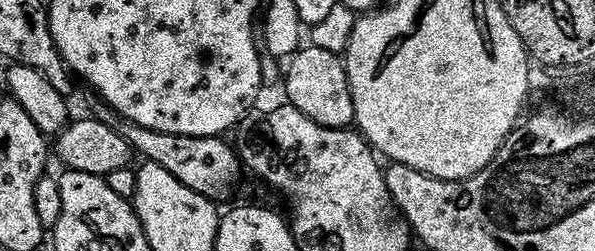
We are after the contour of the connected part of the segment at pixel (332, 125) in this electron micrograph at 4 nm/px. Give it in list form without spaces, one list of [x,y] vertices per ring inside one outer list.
[[[306,43],[294,52],[285,65],[285,100],[289,105],[329,129],[344,129],[354,125],[352,91],[346,74],[346,62],[339,54],[322,45]]]

